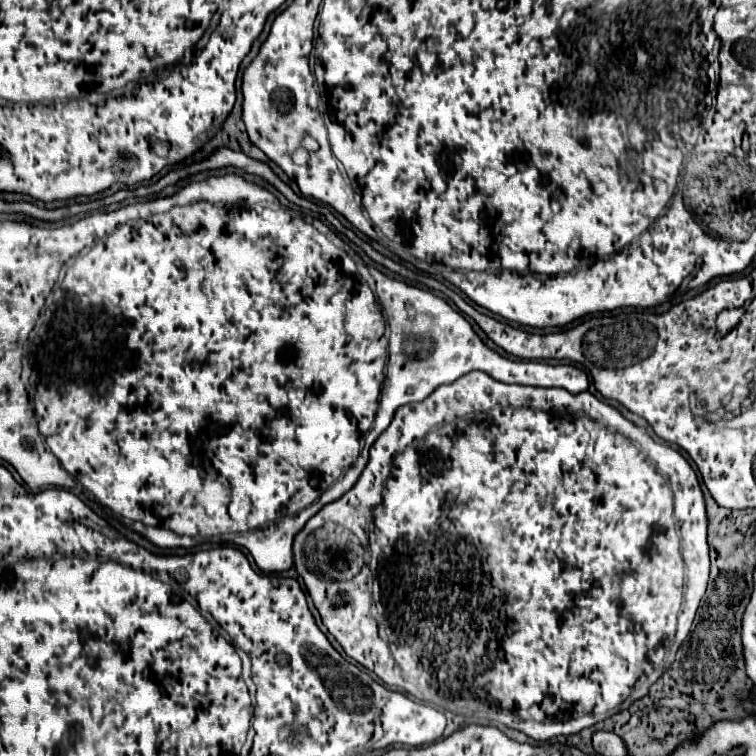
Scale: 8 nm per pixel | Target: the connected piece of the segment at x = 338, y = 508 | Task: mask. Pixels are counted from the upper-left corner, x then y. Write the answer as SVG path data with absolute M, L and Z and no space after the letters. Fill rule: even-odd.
M475 370L475 372L469 372L469 374L465 374L463 378L459 378L459 380L455 380L453 384L447 384L447 386L439 386L435 392L431 392L425 400L421 400L421 402L413 402L413 404L409 404L409 406L401 406L401 408L397 408L397 412L395 412L395 416L393 416L393 420L391 420L391 424L389 424L389 428L385 430L385 432L381 432L381 436L373 442L373 448L371 448L371 456L369 456L369 462L367 462L367 466L365 466L365 470L363 470L365 474L361 476L361 480L357 480L355 484L353 484L353 488L351 490L347 490L339 500L335 500L335 502L329 502L329 504L325 504L307 524L305 524L305 528L297 534L297 540L295 540L295 546L293 546L293 559L294 559L294 567L297 568L297 572L299 572L299 576L303 578L303 582L305 582L305 586L307 586L307 592L309 592L309 596L311 596L311 600L313 600L313 604L315 604L315 608L319 610L319 614L321 614L321 620L323 620L323 624L325 624L325 628L335 636L335 640L341 644L341 648L345 650L345 654L349 656L349 658L353 658L355 662L359 662L359 664L363 664L367 670L371 670L371 672L375 672L385 684L389 684L389 686L397 686L397 688L403 688L403 690L407 690L409 694L413 694L415 698L419 698L419 700L423 700L423 702L431 702L431 704L435 704L435 706L441 706L443 710L451 710L451 708L459 708L459 710L463 710L463 712L477 712L477 714L481 714L483 718L487 718L487 720L493 720L493 722L501 722L501 724L505 724L505 726L509 726L509 728L513 728L513 730L519 730L519 732L525 732L527 736L531 736L533 740L539 740L539 742L545 742L545 740L549 740L549 738L555 738L555 736L571 736L571 734L577 734L577 732L581 732L583 728L591 728L593 724L597 724L597 722L601 722L601 720L605 720L607 716L611 716L613 714L613 710L617 710L627 698L631 698L631 692L633 692L633 702L635 700L639 700L639 698L643 698L647 692L649 692L649 688L651 688L651 684L673 664L673 660L675 660L675 652L679 650L679 646L681 646L681 642L685 640L685 636L689 634L689 630L691 630L691 624L693 624L693 618L695 618L695 612L697 612L697 608L699 608L699 602L701 602L701 598L703 598L703 594L705 594L705 588L707 588L707 580L709 580L709 544L707 544L707 514L705 514L705 502L703 502L703 492L701 492L701 488L699 488L699 480L697 480L697 476L695 476L695 470L691 468L691 464L677 452L677 450L673 450L671 446L667 446L667 444L661 444L661 442L655 442L649 434L647 434L647 430L643 430L643 428L639 428L639 426L635 426L633 422L629 422L617 408L613 408L613 406L609 406L607 402L603 402L603 400L599 400L597 396L593 396L591 392L581 392L581 394L571 394L571 392L565 392L565 388L537 388L537 386L521 386L521 384L505 384L505 382L499 382L499 380L495 380L495 378L491 378L489 374L485 374L485 372L479 372L479 370ZM371 512L373 512L373 530L371 530L371 534L369 534L369 538L367 538L367 524L369 524L369 520L371 520ZM325 522L337 522L337 524L343 524L345 528L349 528L353 534L357 534L357 538L361 540L361 544L363 544L363 548L367 550L371 550L371 558L369 558L369 574L367 572L363 572L361 576L357 576L355 578L355 582L351 582L349 586L347 584L343 584L343 586L339 586L339 582L335 582L335 580L321 580L319 576L315 576L313 572L309 572L307 570L307 566L305 565L305 556L303 551L303 546L305 543L305 538L311 534L311 532L315 532L317 528L321 528Z

